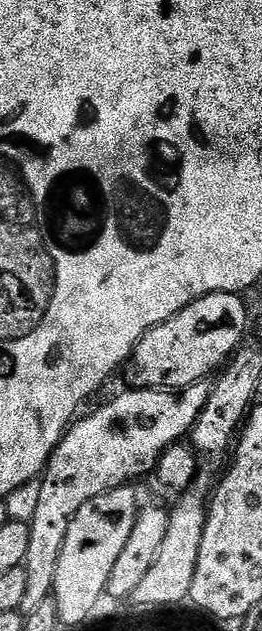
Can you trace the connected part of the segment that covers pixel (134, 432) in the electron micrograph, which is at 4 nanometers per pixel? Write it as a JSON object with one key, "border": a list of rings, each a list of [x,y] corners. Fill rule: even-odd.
{"border":[[[198,380],[188,388],[136,388],[112,398],[87,417],[76,419],[68,428],[63,440],[51,452],[46,468],[41,473],[41,503],[29,522],[29,550],[21,567],[29,578],[22,611],[37,610],[41,602],[55,591],[57,562],[61,562],[61,546],[72,518],[93,498],[114,488],[135,482],[138,476],[152,471],[163,453],[172,444],[190,437],[198,416],[205,410],[212,385]]]}

